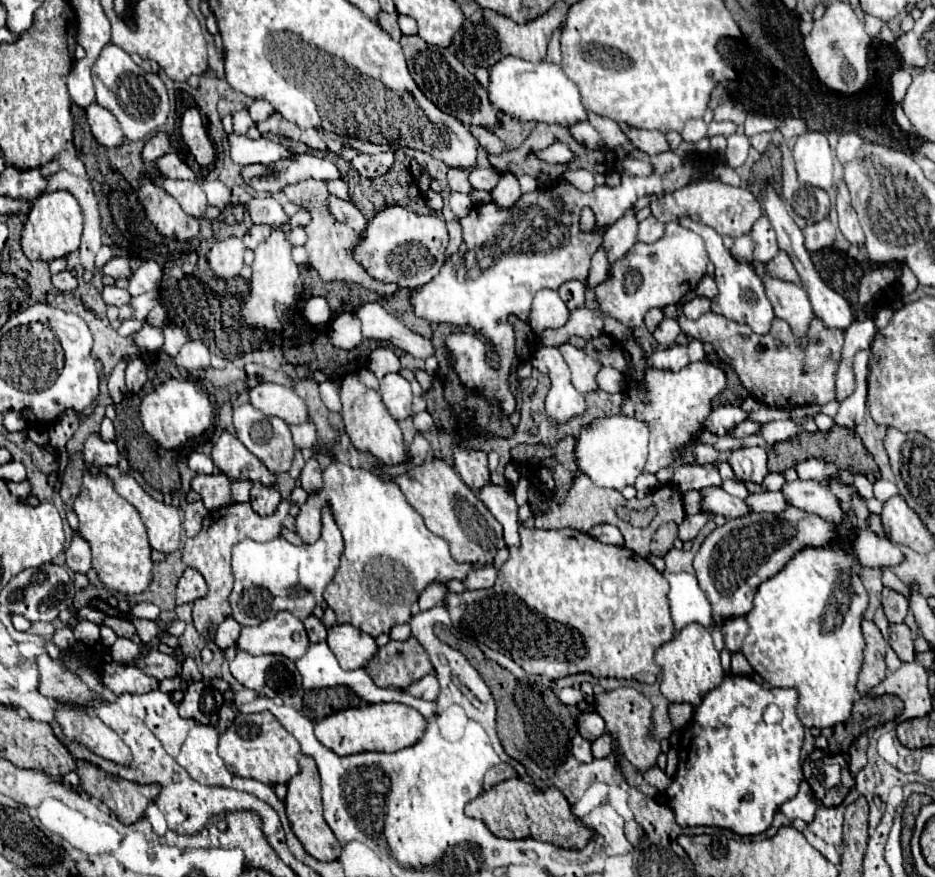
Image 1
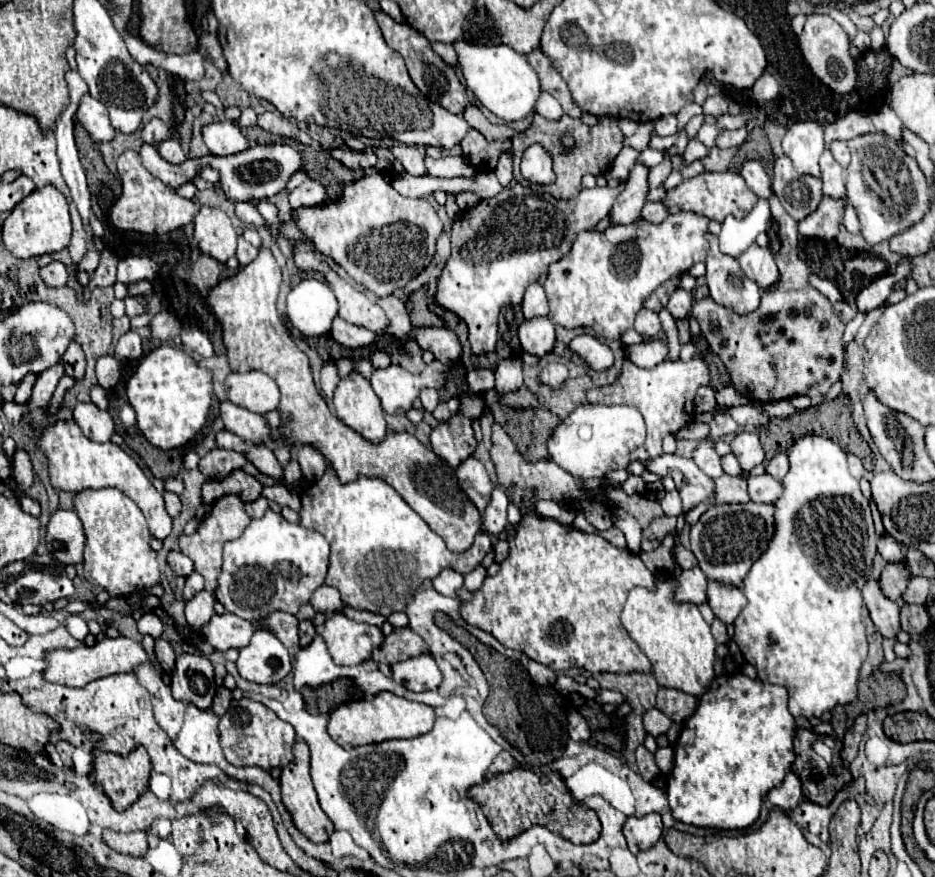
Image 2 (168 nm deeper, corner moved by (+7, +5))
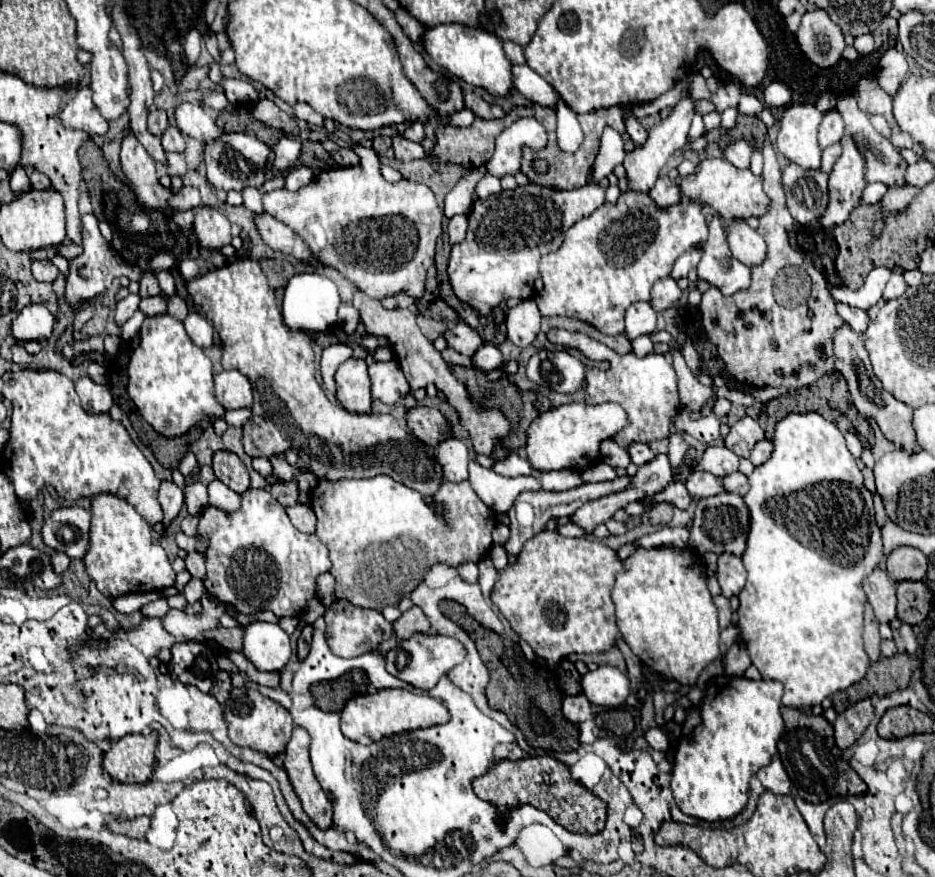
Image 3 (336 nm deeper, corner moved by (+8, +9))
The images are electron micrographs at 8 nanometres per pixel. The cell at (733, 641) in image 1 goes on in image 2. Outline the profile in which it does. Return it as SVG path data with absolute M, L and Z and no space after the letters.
M709 582L707 602L709 602L715 618L719 618L725 626L731 626L735 622L735 618L741 614L747 598L743 596L743 592L739 588L729 588L729 586L721 586L717 582Z

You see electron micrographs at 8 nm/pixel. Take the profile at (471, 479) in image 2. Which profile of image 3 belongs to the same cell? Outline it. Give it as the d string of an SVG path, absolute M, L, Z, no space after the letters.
M446 438L436 446L436 458L442 466L444 478L460 482L468 478L468 448L458 438Z

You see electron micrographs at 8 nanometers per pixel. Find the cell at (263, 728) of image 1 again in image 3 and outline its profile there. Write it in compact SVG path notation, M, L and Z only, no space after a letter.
M246 686L232 688L230 698L224 704L224 718L228 722L228 734L234 744L260 750L268 756L276 756L284 752L288 738L292 734L292 728L294 728L292 716L284 706L262 696L258 690L252 690Z

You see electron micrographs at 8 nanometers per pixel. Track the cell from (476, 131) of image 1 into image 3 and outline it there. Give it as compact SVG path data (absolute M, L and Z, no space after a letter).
M472 90L466 92L464 102L466 102L466 108L470 108L478 118L502 118L504 116L504 110L498 104L488 104Z

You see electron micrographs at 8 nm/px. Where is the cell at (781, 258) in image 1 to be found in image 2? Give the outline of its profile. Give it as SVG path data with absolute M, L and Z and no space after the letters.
M811 274L809 276L809 284L813 286L813 288L817 288L823 296L827 296L831 302L835 302L835 300L841 300L841 292L837 290L837 286L833 284L833 282L829 282L829 280L823 280L823 278L819 278L819 276L815 276L815 274Z

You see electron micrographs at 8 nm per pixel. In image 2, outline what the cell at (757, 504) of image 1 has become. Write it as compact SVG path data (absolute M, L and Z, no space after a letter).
M723 474L715 480L717 486L717 504L747 504L751 502L747 482L743 478L733 478Z

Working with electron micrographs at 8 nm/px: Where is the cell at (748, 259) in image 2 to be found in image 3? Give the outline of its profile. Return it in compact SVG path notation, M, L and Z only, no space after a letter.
M730 220L726 238L732 254L746 266L756 266L764 260L766 242L756 230L746 224L746 220Z

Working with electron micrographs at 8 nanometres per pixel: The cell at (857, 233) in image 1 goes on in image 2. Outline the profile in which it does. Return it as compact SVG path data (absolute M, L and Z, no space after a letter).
M829 150L821 156L821 180L823 180L823 194L835 200L845 200L845 180L843 180L843 168L835 162Z

